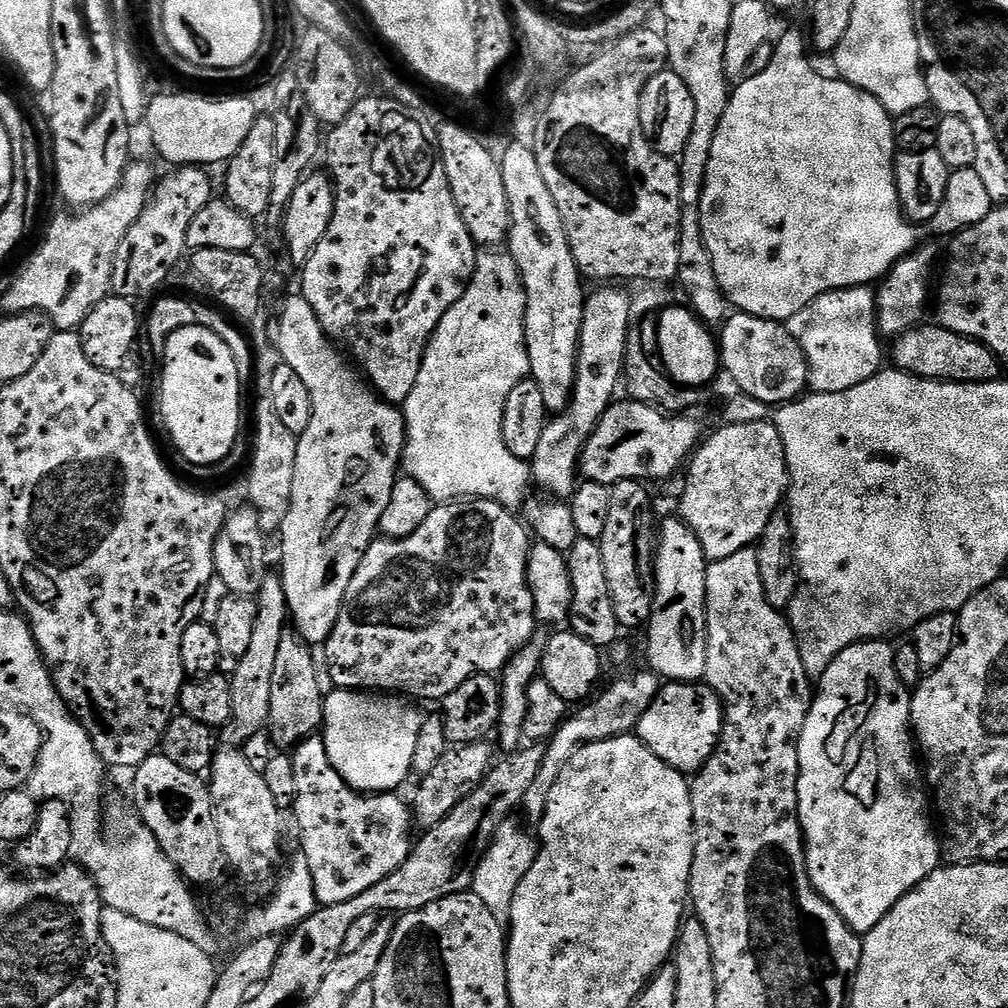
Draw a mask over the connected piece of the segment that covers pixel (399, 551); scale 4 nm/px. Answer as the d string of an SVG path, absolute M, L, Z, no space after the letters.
M469 498L466 500L458 500L455 502L440 502L433 507L432 513L426 518L426 522L422 522L422 526L418 526L418 530L414 530L414 534L410 534L401 540L390 540L387 538L377 538L373 540L372 545L366 550L366 554L362 558L362 562L358 566L358 570L354 570L354 578L350 578L350 590L346 590L346 598L344 605L340 611L338 622L334 626L334 630L330 634L330 638L324 641L322 651L324 656L328 659L328 668L326 668L326 675L332 679L333 685L340 690L375 690L380 694L399 694L404 698L411 698L416 700L436 700L442 702L454 690L458 690L458 686L462 686L462 682L466 682L466 678L471 676L479 676L481 674L500 674L503 673L504 668L510 662L510 658L522 646L526 646L532 637L537 635L538 625L536 623L536 615L534 614L534 594L528 585L528 550L530 547L530 539L528 540L528 532L520 525L520 520L515 511L503 508L498 502L493 500L477 500Z

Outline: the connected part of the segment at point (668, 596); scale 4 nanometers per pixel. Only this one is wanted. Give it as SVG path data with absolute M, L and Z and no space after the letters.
M672 514L659 523L658 543L654 548L654 571L656 574L656 597L652 617L648 619L648 664L657 676L668 682L695 684L704 680L706 654L708 653L708 627L706 626L706 574L710 561L698 542L698 534L690 530L685 520Z

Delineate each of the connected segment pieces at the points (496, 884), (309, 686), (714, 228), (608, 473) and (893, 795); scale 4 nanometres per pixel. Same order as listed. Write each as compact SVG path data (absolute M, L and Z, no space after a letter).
M509 818L501 823L500 829L492 837L488 851L480 857L472 873L471 891L475 892L478 898L482 898L482 902L486 902L490 914L494 914L494 918L498 918L502 925L507 925L511 921L514 894L522 878L526 878L530 866L534 866L538 851L537 837L533 833L531 836L523 823L515 824L514 821L515 819Z
M285 630L278 645L278 659L274 661L274 675L270 678L270 714L267 731L273 745L280 750L291 750L308 736L315 736L324 723L324 698L320 688L321 669L316 669L313 649L295 631Z
M792 28L789 32L782 33L780 41L778 40L779 36L774 44L776 53L770 66L762 70L762 74L741 79L729 95L726 114L722 114L718 134L714 134L714 146L710 150L710 166L706 170L700 213L706 250L710 250L710 258L714 258L714 274L718 274L718 282L728 295L729 305L733 309L747 312L750 316L786 322L791 316L798 314L798 310L802 310L822 294L839 288L872 286L883 281L898 261L916 251L921 240L916 233L919 232L917 225L913 224L900 208L898 186L894 178L898 155L894 118L884 109L882 102L878 102L876 96L863 92L861 88L855 88L845 80L831 80L830 77L815 72L811 62L804 57L805 33L803 36L798 29Z
M631 398L622 400L609 406L584 447L580 456L581 477L609 486L623 480L649 482L670 479L680 467L681 471L689 463L701 443L699 426L691 420L691 415L671 416Z
M884 638L863 640L860 644L852 644L836 655L834 662L830 662L830 666L824 671L823 676L819 677L812 709L808 712L806 726L802 726L802 734L798 742L798 762L800 763L798 814L800 815L800 829L804 832L808 876L819 896L826 902L830 902L834 906L834 910L838 910L838 914L842 914L844 921L857 934L866 934L870 930L874 930L874 926L878 926L878 922L882 922L882 918L886 918L886 914L890 914L890 910L905 894L918 887L930 873L935 872L942 864L942 840L934 827L933 817L932 820L928 817L930 796L926 791L925 781L922 779L921 761L914 755L912 692L902 682L902 678L898 678L898 670L894 670L896 648L888 643L889 641Z

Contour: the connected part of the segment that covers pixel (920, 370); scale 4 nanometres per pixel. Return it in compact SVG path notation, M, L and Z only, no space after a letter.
M938 322L921 323L919 326L912 328L902 336L895 337L896 344L890 348L890 360L893 360L895 367L902 372L908 372L916 376L919 380L942 380L945 384L985 384L991 380L999 380L1002 376L1002 365L1000 359L982 342L971 340L968 336L954 334L946 330Z

